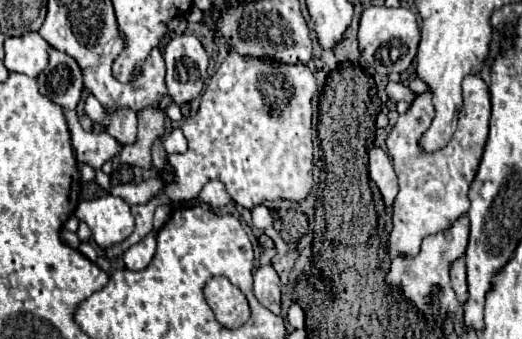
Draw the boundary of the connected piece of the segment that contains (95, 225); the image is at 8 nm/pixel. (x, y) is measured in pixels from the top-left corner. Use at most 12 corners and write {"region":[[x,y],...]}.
{"region":[[114,195],[80,201],[74,215],[102,249],[134,231],[128,203]]}

